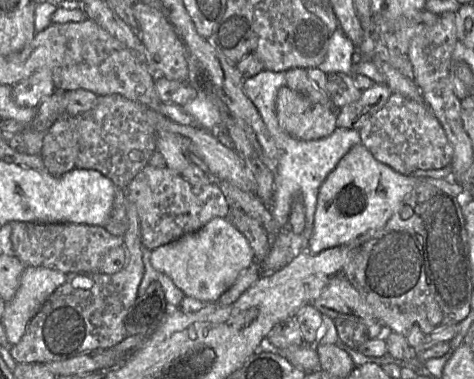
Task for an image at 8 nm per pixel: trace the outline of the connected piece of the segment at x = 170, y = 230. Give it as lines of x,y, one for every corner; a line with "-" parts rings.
147,165
124,189
127,199
136,206
144,248
153,250
191,234
214,218
227,218
229,202
216,183
196,186
177,172

